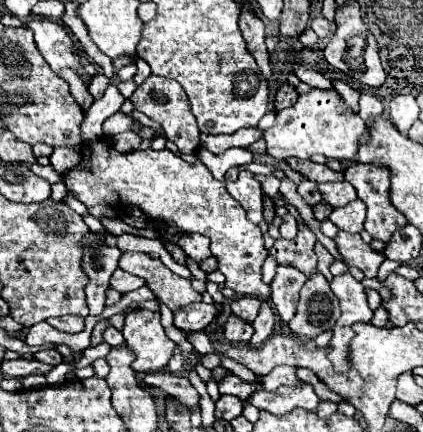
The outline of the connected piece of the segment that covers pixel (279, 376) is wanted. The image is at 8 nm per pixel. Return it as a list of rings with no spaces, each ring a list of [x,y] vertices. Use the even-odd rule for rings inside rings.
[[[280,365],[272,373],[268,373],[268,377],[262,377],[262,387],[268,389],[268,391],[272,391],[280,385],[294,387],[294,385],[300,385],[300,383],[302,381],[296,375],[296,367],[290,367],[290,365]]]

